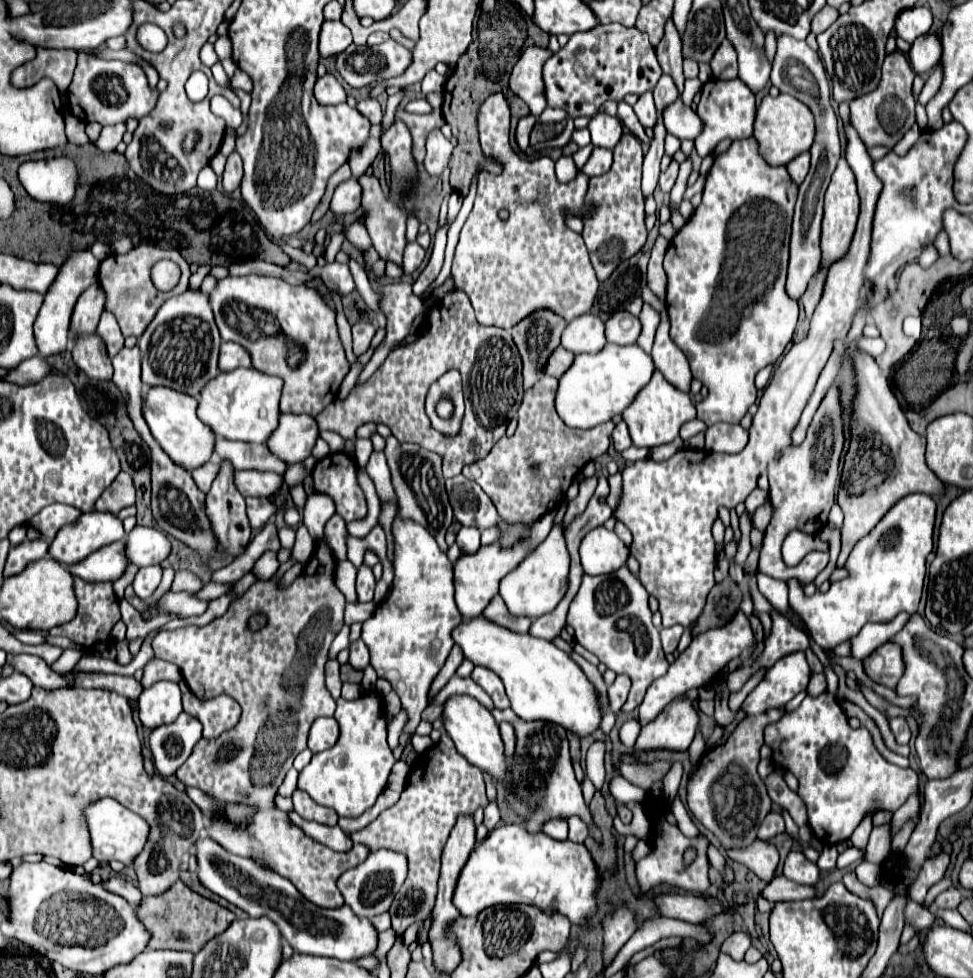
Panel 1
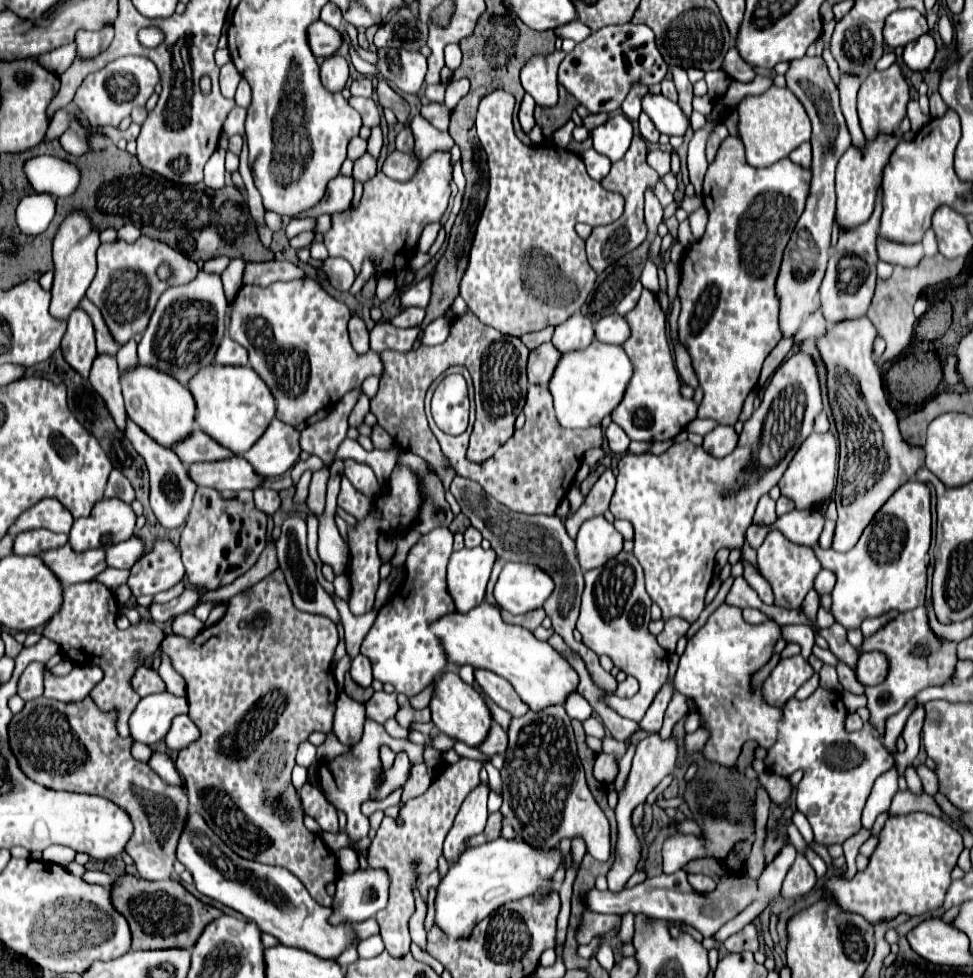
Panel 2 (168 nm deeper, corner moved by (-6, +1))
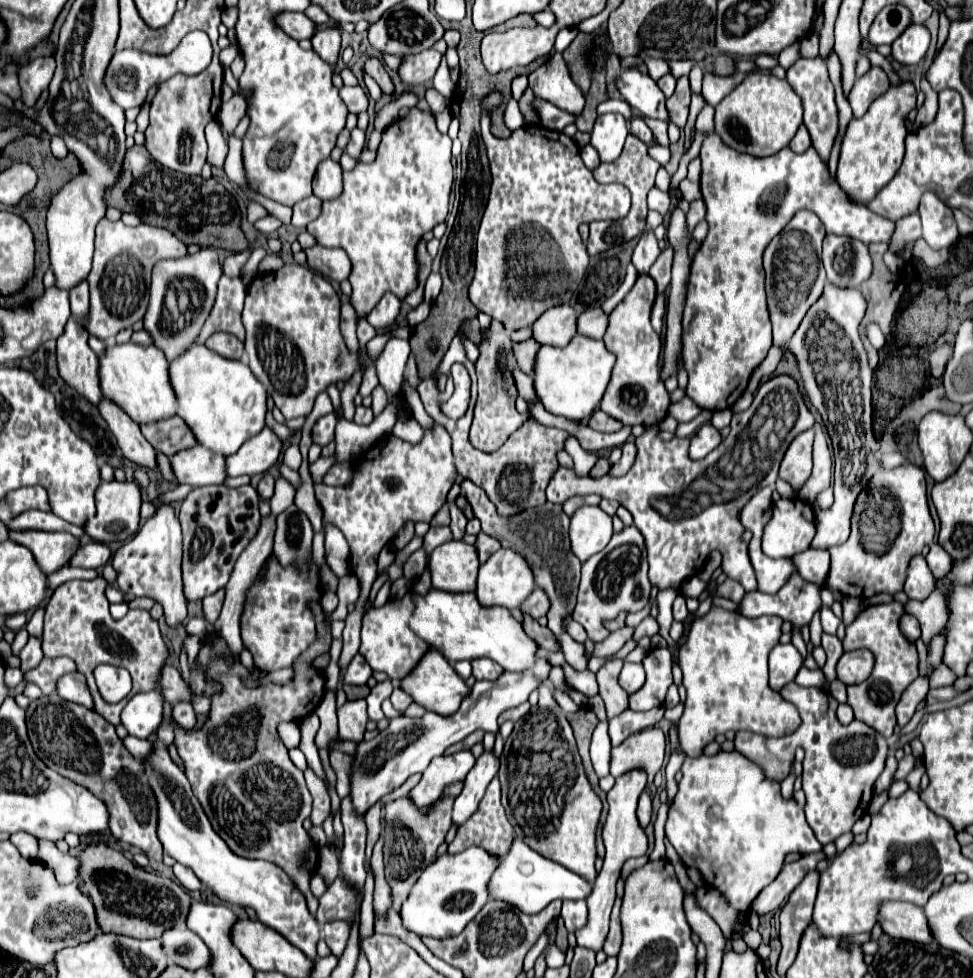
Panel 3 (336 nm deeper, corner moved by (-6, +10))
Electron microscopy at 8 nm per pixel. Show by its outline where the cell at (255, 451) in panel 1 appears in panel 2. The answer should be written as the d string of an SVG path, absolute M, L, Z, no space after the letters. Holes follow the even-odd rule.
M196 428L186 440L182 440L180 444L174 444L172 450L180 456L180 460L184 464L192 464L192 462L216 462L216 460L226 460L236 456L234 452L228 452L228 448L224 448L222 444L216 444L216 440L212 440L206 432L202 432L200 428Z

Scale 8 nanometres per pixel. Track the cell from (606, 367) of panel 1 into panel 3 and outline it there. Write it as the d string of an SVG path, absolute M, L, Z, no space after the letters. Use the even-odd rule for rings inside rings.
M584 335L572 337L572 343L566 347L544 345L536 353L534 367L534 391L546 411L562 415L574 421L584 421L592 415L594 407L600 403L616 357L606 351L602 341L588 339Z

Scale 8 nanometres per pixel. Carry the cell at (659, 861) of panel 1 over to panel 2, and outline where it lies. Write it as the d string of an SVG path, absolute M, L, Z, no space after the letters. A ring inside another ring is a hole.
M688 874L688 882L696 892L712 892L712 888L716 888L716 882L704 874Z

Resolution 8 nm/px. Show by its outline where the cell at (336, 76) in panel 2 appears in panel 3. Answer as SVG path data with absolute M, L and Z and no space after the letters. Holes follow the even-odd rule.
M326 27L326 29L318 29L316 35L312 35L310 43L312 43L312 49L330 65L336 65L338 57L340 57L340 27Z

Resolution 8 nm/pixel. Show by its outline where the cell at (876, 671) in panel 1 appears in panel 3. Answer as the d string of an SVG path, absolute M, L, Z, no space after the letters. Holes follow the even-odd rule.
M866 649L842 653L842 657L836 663L836 677L838 677L838 681L842 681L844 685L862 683L872 673L872 667L874 667L872 659L874 659L872 653L866 651Z

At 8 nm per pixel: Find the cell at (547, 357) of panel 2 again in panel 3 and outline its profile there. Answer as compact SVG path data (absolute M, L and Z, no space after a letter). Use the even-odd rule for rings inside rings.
M526 339L526 341L522 341L522 343L514 343L514 355L516 355L518 369L522 369L524 373L532 375L534 357L536 357L538 349L540 349L540 345L538 345L534 339Z

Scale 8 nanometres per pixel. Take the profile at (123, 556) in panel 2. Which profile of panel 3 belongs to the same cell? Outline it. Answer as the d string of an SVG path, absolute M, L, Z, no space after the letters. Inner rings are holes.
M86 543L72 555L70 567L84 567L84 569L98 569L106 565L112 557L112 551L104 543Z

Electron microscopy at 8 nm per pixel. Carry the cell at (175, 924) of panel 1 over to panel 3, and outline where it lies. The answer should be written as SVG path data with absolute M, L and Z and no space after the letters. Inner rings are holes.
M90 843L78 855L78 861L80 861L80 891L84 891L84 895L92 899L96 907L96 921L100 923L102 933L118 933L134 939L158 939L166 929L186 923L190 897L176 881L144 871L142 867L128 861L120 851L114 851L104 843Z

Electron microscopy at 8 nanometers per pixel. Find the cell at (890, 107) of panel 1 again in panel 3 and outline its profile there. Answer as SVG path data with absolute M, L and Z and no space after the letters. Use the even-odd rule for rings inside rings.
M872 67L864 77L860 77L852 91L848 93L848 101L852 105L852 111L854 111L854 117L862 117L870 103L880 97L884 91L888 91L890 87L890 81L888 81L888 75L882 67Z

